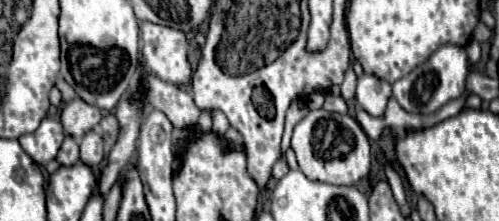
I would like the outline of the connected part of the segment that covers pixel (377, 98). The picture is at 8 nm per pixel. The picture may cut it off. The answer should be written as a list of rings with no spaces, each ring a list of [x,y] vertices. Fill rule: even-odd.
[[[363,75],[357,81],[355,99],[361,109],[365,109],[373,117],[383,117],[387,99],[391,97],[391,85],[375,75]]]

